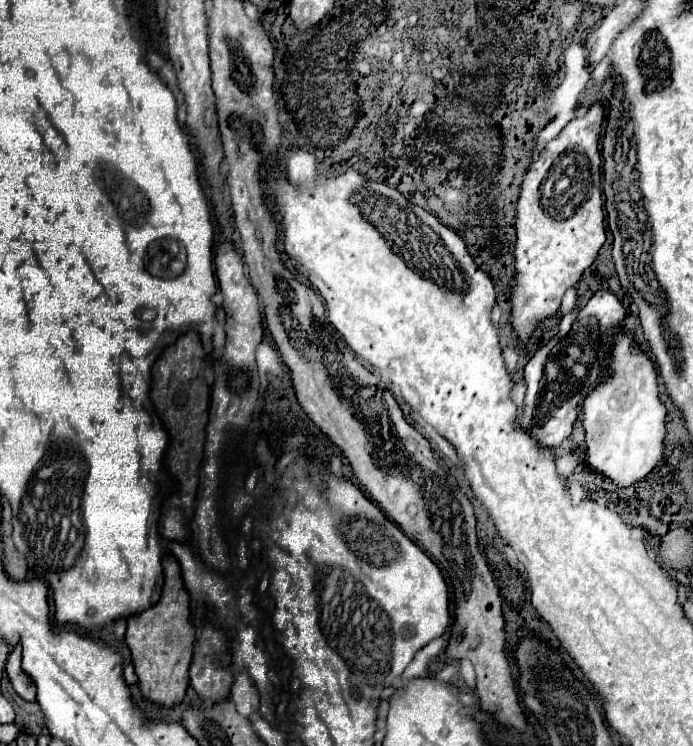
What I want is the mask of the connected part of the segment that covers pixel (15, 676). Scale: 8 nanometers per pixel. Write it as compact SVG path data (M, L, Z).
M13 648L9 662L7 662L7 676L11 680L13 690L27 702L35 702L35 684L33 680L21 670L21 648Z

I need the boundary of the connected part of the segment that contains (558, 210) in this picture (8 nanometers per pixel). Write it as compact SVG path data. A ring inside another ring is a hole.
M597 102L583 118L571 120L565 130L545 146L539 160L525 174L517 204L515 274L509 316L509 324L521 344L529 344L533 330L557 314L561 296L579 282L605 242L603 180L599 178L601 120L603 104Z

